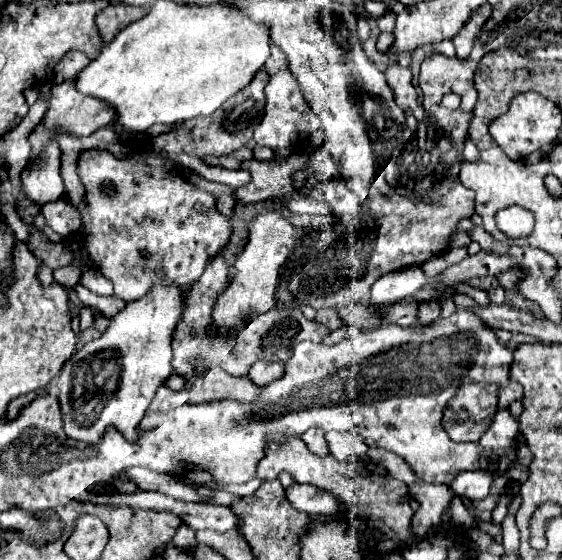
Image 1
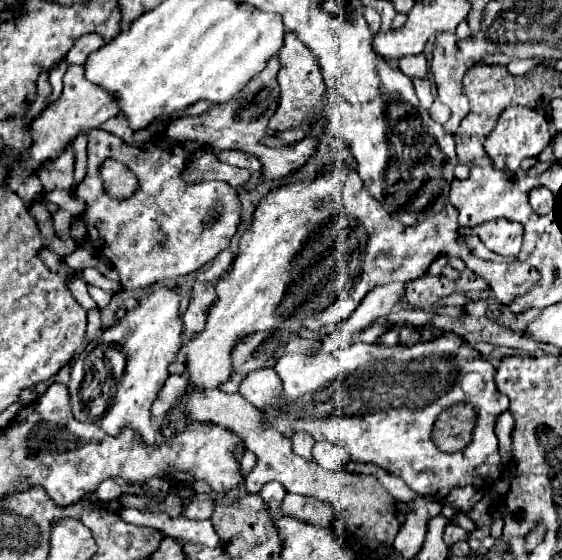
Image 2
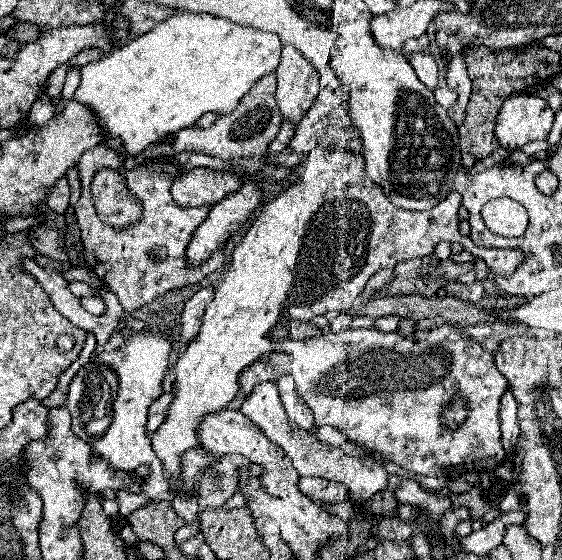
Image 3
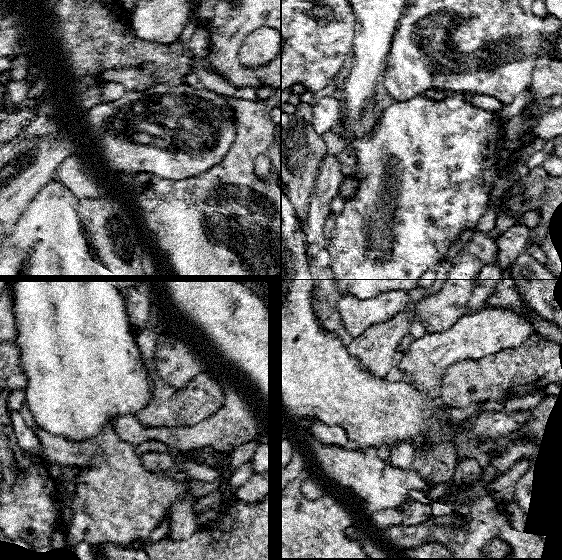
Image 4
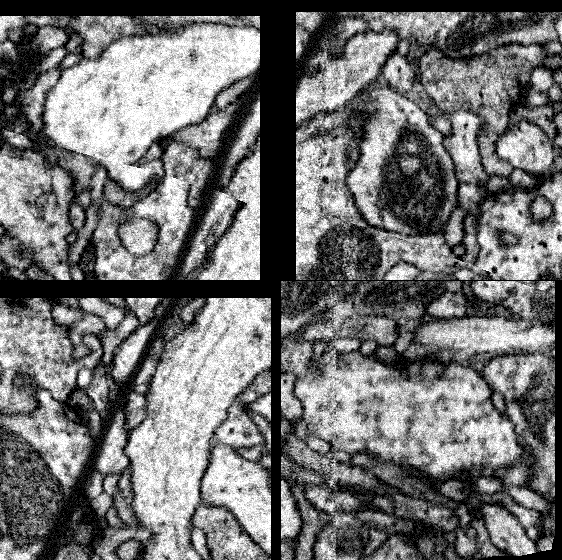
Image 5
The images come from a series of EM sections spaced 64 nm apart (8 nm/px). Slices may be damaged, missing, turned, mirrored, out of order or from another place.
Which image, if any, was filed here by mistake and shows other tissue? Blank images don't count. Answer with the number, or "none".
none

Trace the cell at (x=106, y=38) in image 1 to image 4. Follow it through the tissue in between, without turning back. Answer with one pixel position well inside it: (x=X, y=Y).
(x=0, y=327)

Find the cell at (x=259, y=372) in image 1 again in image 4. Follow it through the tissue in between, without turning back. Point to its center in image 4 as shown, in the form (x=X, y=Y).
(x=359, y=314)

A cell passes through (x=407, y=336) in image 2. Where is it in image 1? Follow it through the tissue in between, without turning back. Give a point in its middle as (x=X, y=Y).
(x=428, y=311)

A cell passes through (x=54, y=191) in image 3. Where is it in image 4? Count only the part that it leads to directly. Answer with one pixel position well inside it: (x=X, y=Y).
(x=152, y=461)

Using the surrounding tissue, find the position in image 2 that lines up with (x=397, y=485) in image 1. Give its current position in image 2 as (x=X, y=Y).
(x=384, y=498)

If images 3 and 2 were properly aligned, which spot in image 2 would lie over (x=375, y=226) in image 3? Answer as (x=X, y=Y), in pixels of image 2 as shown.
(x=372, y=243)

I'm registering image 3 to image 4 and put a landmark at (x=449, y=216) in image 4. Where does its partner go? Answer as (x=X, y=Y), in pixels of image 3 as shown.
(x=395, y=439)

